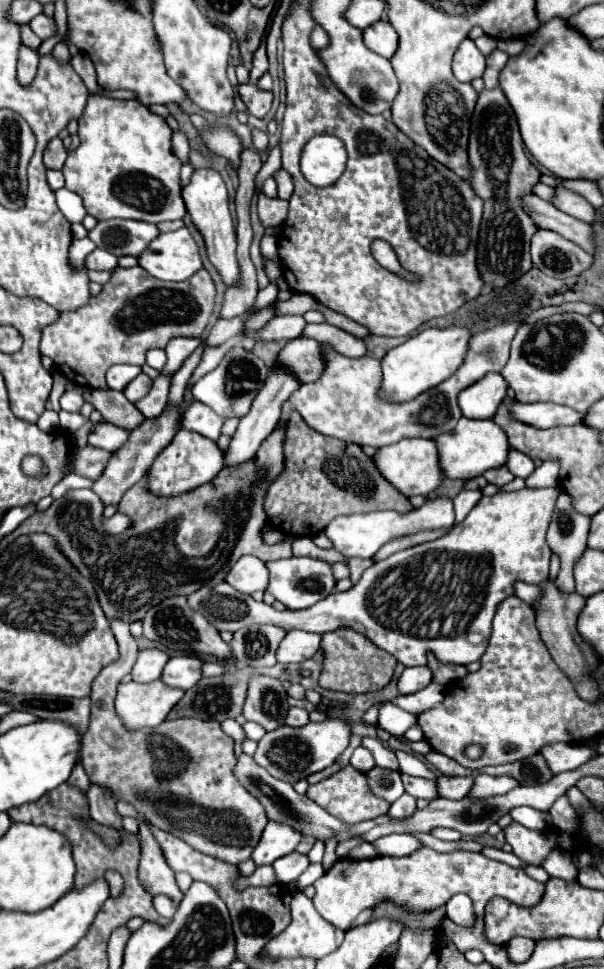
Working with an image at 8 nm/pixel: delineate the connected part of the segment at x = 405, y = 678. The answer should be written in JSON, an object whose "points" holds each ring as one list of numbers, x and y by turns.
{"points":[[407,667,397,681,397,689,401,695,409,695,409,693,417,693,429,683,431,683,429,667]]}

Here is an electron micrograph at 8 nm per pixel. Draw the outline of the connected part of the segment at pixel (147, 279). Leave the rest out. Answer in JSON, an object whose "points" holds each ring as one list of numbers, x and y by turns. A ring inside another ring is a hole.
{"points":[[143,267,113,271,113,279,103,291,81,307,81,311,61,313,55,325,47,325,41,337,41,355,47,355,65,373,69,381,109,391,105,373,115,363,143,365,149,349,163,349,171,337,199,337,215,307,215,283,207,269,191,275,189,281,169,283,151,277],[151,291,151,295,149,295]]}

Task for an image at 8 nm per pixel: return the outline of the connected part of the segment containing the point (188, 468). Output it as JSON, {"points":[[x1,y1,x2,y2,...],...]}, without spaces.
{"points":[[179,429,173,441,155,457,151,467,147,469,147,491,155,493,157,497,177,497,199,485,213,481,217,473,223,469,223,451,209,439,201,437,199,433]]}

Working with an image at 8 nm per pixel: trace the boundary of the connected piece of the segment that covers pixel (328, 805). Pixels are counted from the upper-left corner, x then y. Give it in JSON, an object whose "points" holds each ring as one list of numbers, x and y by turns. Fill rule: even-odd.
{"points":[[351,765,339,769,335,775,327,777,315,785,309,785,307,797,313,799,323,809,327,809,333,817,339,817,339,821,347,821,347,825,357,825,359,821,367,821,367,817,381,817,389,809,389,803,385,799,379,799,369,791,365,775]]}

